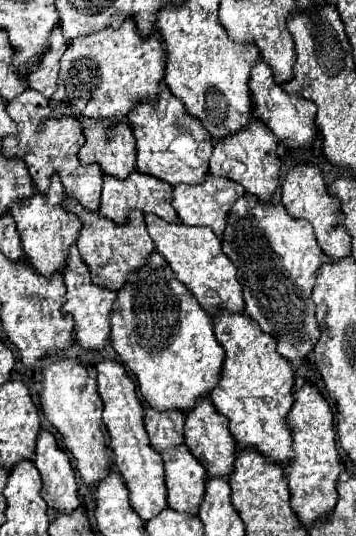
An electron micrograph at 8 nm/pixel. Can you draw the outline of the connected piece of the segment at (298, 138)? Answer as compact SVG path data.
M259 61L251 69L251 99L253 99L253 115L265 123L273 135L287 147L287 149L299 149L299 147L309 147L315 141L317 135L317 125L315 125L315 105L301 95L289 95L285 93L275 79L271 77L271 67Z

